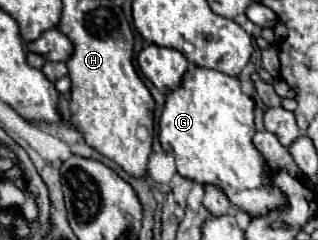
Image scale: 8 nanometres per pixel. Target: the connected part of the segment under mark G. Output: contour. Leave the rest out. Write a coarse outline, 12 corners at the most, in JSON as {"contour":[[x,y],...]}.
{"contour":[[189,63],[159,141],[243,213],[283,207],[237,77]]}

